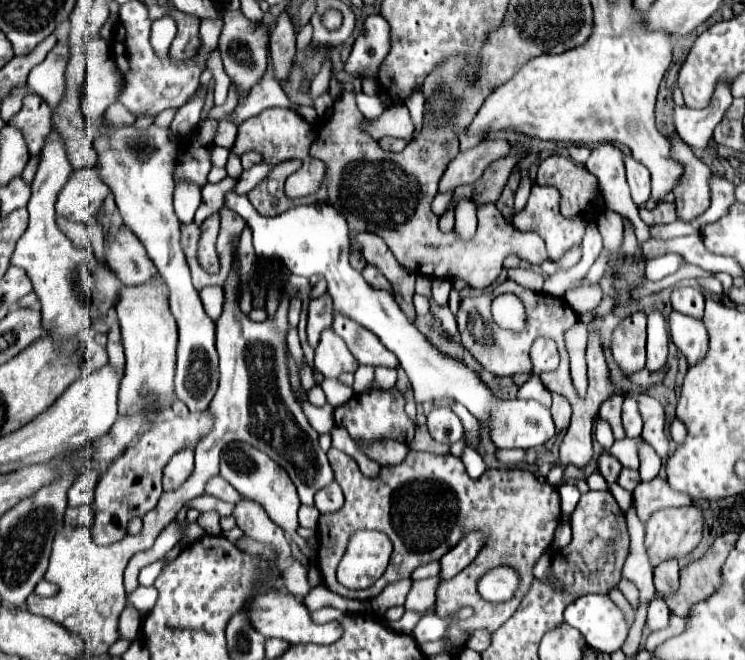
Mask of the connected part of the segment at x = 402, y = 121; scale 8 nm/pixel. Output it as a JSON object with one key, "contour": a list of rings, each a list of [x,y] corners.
{"contour":[[[403,104],[389,106],[377,120],[365,120],[365,126],[361,126],[373,140],[381,140],[385,136],[391,138],[409,138],[413,134],[413,122],[409,118],[409,110]]]}

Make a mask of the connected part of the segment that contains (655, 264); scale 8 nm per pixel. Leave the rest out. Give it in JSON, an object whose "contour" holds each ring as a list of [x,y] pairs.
{"contour":[[[667,254],[667,256],[661,256],[657,260],[649,260],[647,262],[647,278],[649,280],[661,280],[667,274],[677,272],[681,262],[683,262],[683,258],[679,254]]]}

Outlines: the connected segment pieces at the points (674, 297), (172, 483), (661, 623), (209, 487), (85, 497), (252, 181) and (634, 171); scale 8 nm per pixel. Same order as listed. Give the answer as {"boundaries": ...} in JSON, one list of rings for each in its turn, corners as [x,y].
{"boundaries":[[[[681,288],[675,290],[671,294],[671,304],[675,310],[679,310],[681,314],[693,316],[693,318],[703,318],[703,306],[705,306],[705,298],[703,292],[695,290],[695,288]]],[[[181,450],[179,454],[175,454],[169,464],[165,466],[165,474],[163,474],[163,488],[165,490],[175,490],[177,486],[181,486],[181,482],[185,482],[189,478],[189,474],[193,472],[193,450]]],[[[656,599],[649,605],[645,627],[649,630],[659,630],[669,625],[671,612],[662,599]]],[[[221,476],[209,478],[209,484],[205,484],[205,494],[211,494],[211,496],[223,498],[223,500],[241,500],[241,494],[229,482],[225,482]]],[[[89,470],[77,476],[77,480],[73,482],[73,486],[69,488],[67,496],[69,496],[69,506],[81,506],[81,504],[91,504],[93,502],[93,494],[97,488],[97,478],[99,472],[97,470]]],[[[261,162],[261,164],[253,166],[251,170],[245,170],[245,172],[241,174],[237,186],[235,186],[237,194],[247,194],[249,190],[253,190],[253,186],[257,186],[257,184],[259,184],[267,174],[269,174],[271,168],[273,168],[273,166],[267,166],[267,164]]],[[[625,156],[625,166],[627,166],[627,182],[631,188],[631,198],[639,208],[643,208],[651,194],[649,170],[645,166],[637,164],[633,156]]]]}

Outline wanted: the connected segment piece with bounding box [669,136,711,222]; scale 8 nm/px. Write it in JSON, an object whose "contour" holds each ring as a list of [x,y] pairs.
{"contour":[[[669,138],[673,146],[673,158],[685,166],[685,176],[681,184],[675,188],[675,206],[677,218],[683,222],[691,222],[699,218],[709,208],[709,176],[711,170],[693,156],[689,146],[679,138]]]}

